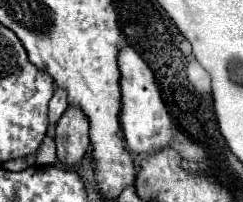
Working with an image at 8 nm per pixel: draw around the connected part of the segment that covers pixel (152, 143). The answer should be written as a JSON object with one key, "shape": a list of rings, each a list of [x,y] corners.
{"shape":[[[124,43],[122,49],[118,51],[118,67],[120,67],[120,89],[122,89],[122,109],[118,117],[128,147],[134,153],[148,153],[166,147],[172,137],[172,121],[160,99],[160,91],[156,87],[150,67],[128,43]]]}

